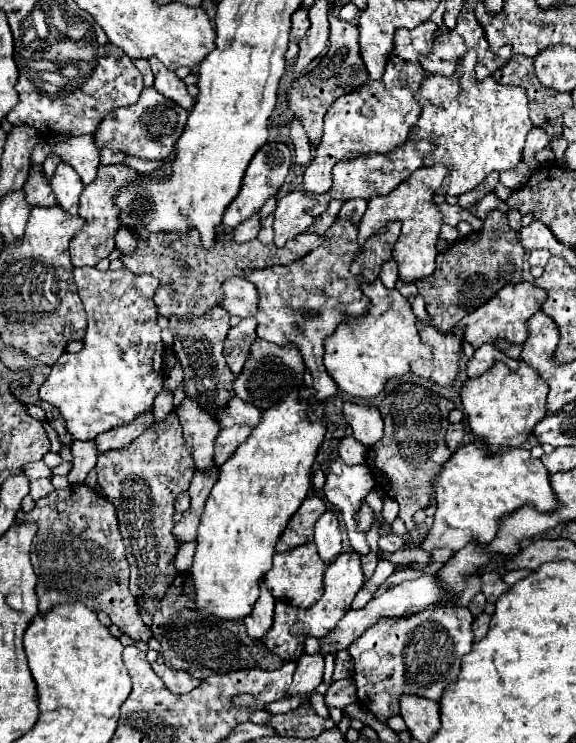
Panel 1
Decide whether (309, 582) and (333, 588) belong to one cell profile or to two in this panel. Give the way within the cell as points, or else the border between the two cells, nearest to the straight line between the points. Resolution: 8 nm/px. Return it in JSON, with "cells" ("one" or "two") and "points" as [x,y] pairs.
{"cells":"two","points":[[275,599],[287,601],[290,605],[299,608],[308,608],[314,605],[323,595],[323,576],[326,572],[327,564]]}

